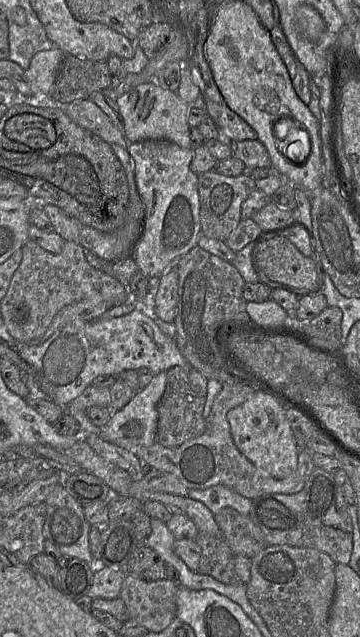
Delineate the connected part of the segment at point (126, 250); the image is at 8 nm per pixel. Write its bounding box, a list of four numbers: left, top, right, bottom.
[79,145,145,262]

